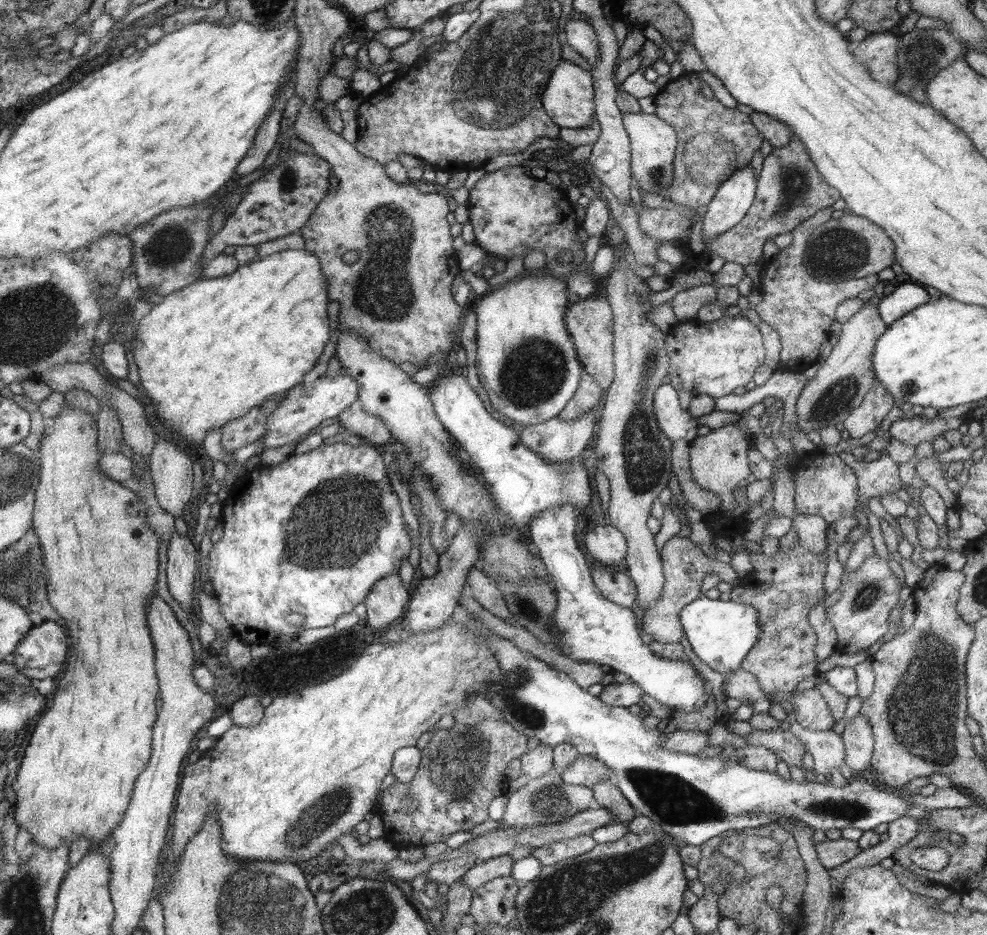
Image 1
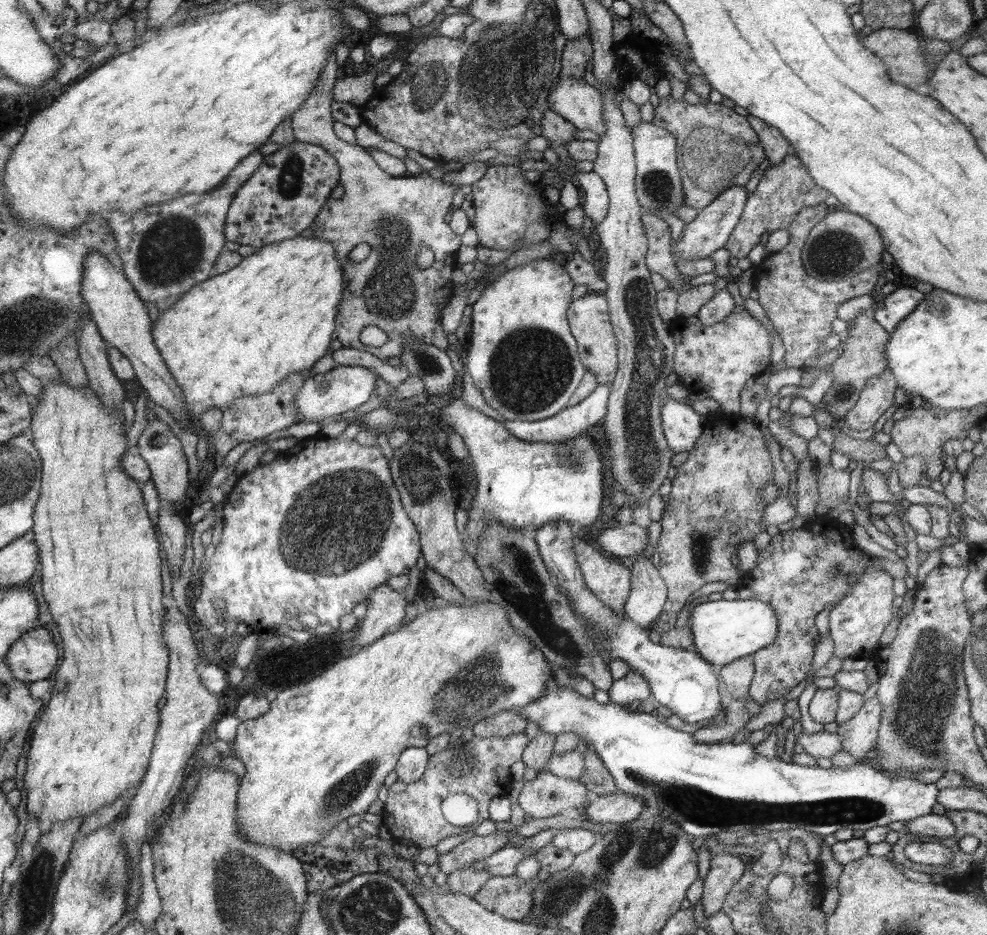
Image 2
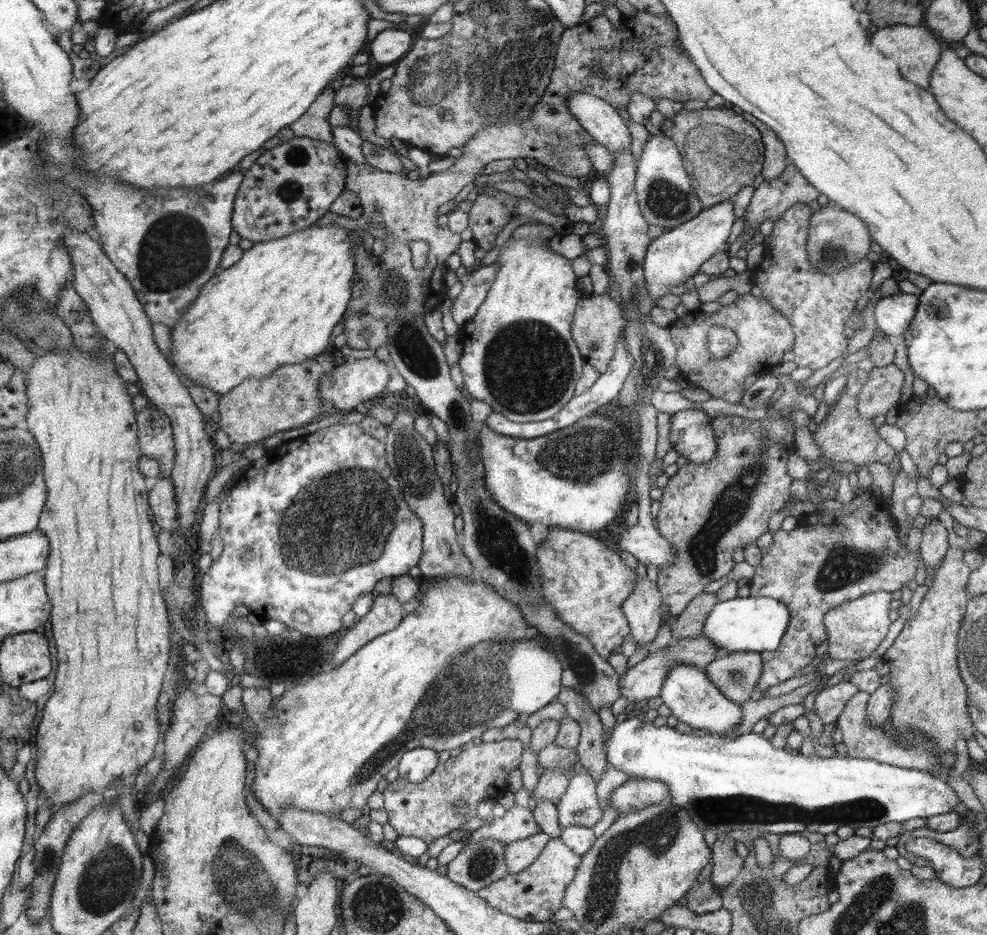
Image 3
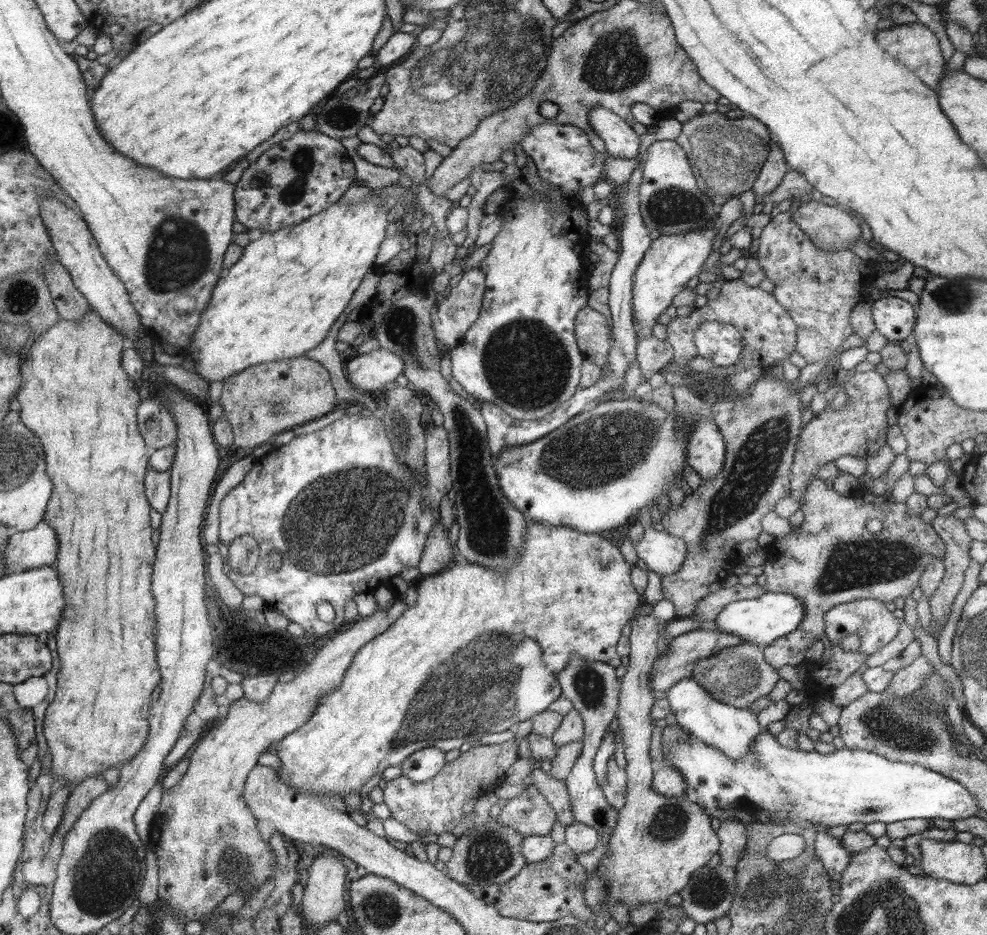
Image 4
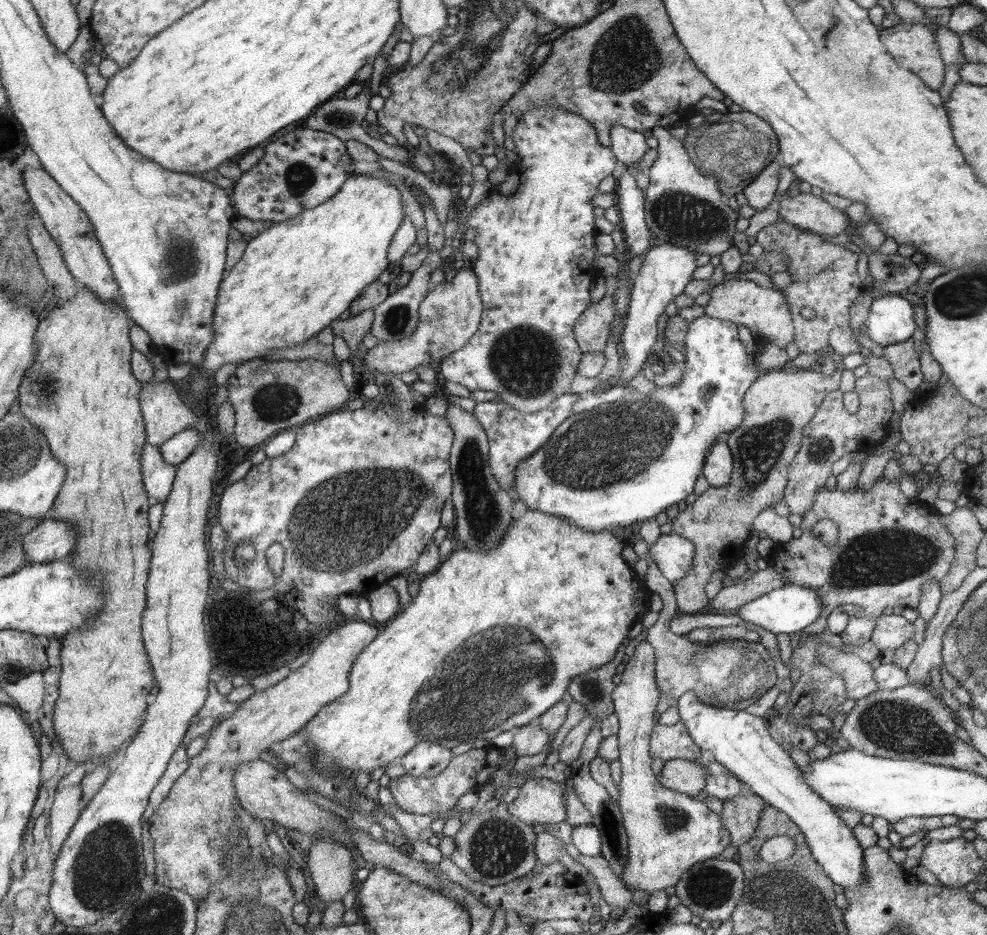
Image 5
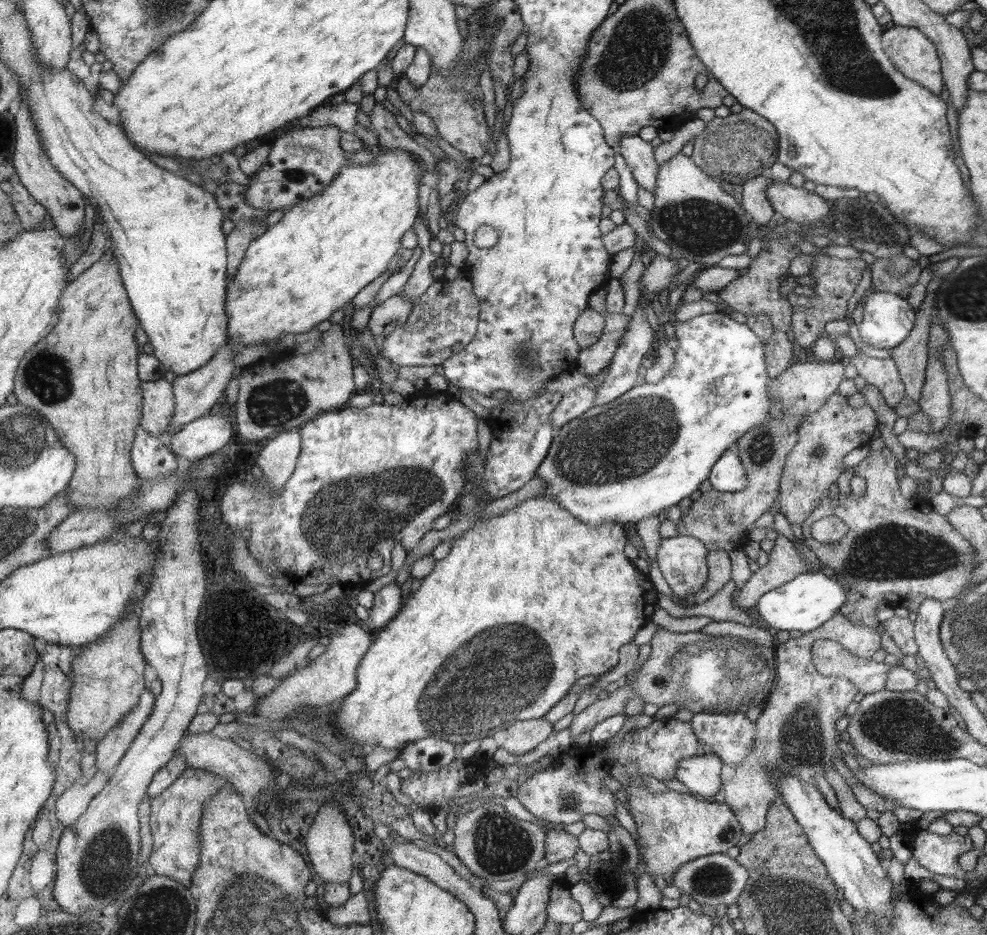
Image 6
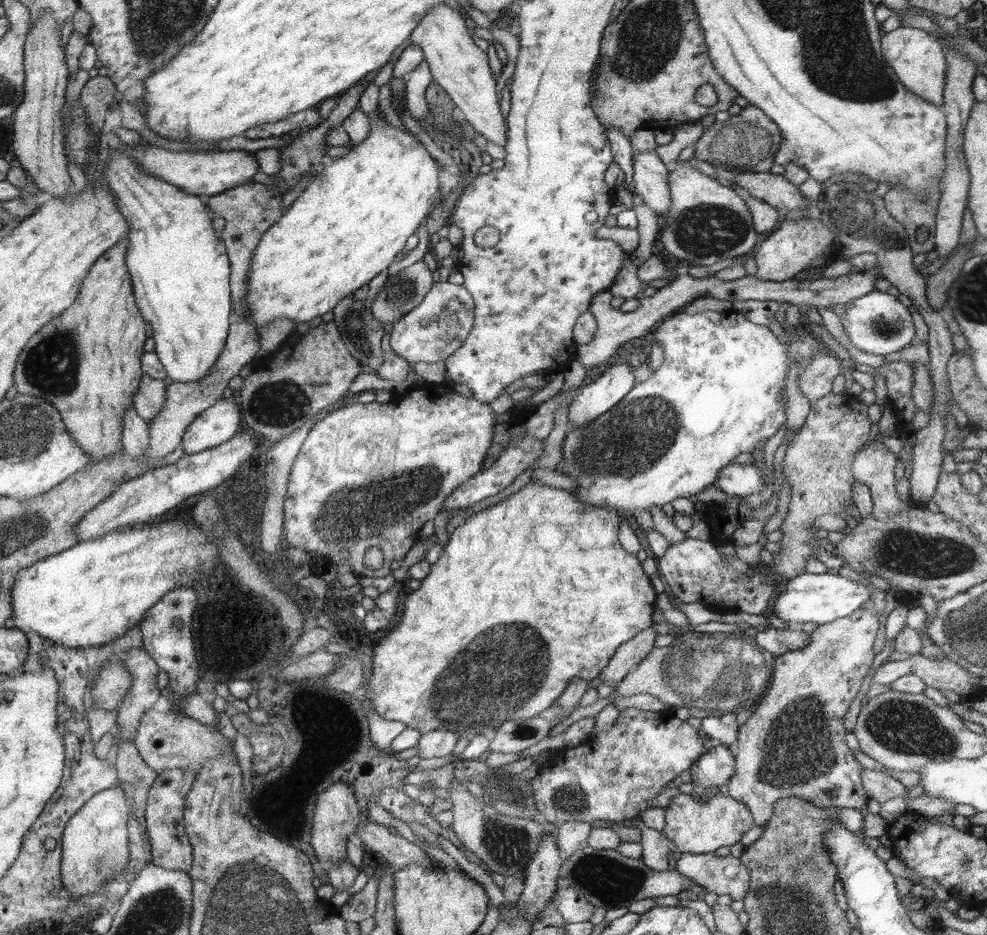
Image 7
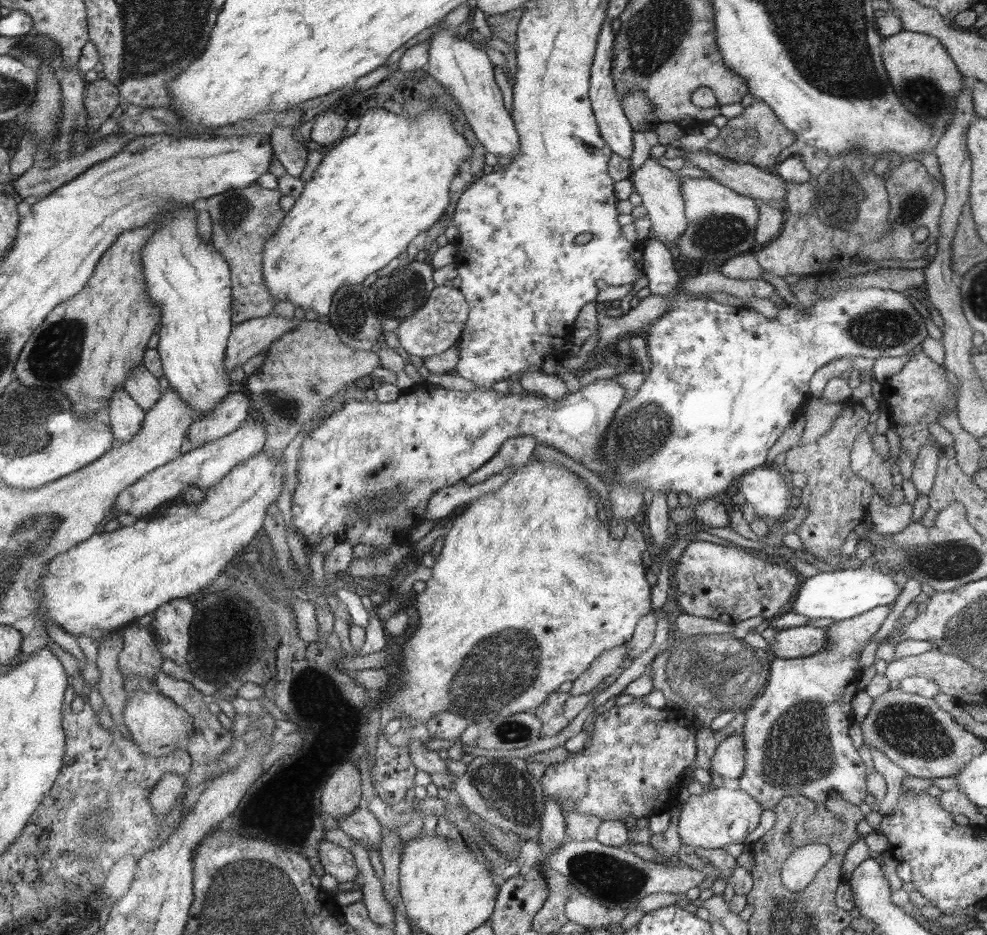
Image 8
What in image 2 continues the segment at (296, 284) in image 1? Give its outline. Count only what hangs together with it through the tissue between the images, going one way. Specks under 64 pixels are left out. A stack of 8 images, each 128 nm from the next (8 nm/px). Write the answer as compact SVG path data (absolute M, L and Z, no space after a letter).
M297 235L290 240L260 247L243 258L239 266L204 280L191 288L169 310L159 314L155 344L164 355L167 368L182 389L192 419L204 411L232 406L242 395L270 392L280 382L308 368L330 350L334 320L343 302L344 271L335 245L326 239Z

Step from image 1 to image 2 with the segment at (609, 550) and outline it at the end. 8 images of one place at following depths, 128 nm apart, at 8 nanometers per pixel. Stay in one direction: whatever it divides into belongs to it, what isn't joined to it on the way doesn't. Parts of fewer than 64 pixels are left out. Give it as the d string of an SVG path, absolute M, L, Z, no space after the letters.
M636 523L621 528L606 528L597 543L610 555L635 558L648 546L648 530Z

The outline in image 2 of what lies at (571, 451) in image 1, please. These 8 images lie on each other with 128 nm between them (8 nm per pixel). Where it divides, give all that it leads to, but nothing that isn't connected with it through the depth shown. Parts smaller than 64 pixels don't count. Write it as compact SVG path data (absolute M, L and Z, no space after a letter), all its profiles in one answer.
M611 383L599 385L590 393L590 396L586 396L584 400L578 401L578 403L574 405L570 404L563 411L560 411L558 415L537 421L506 419L503 424L506 425L508 430L518 437L519 440L530 443L565 443L568 440L575 440L578 436L582 436L584 430L588 430L590 426L594 426L596 422L600 422L600 420L604 418L604 414L606 414L606 404L610 402L608 400L608 394L611 394Z

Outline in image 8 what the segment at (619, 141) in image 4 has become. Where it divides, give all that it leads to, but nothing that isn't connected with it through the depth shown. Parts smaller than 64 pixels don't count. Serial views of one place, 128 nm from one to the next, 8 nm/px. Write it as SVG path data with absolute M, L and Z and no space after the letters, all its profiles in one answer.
M649 157L640 168L631 170L629 180L634 191L642 196L642 206L646 208L647 215L651 220L654 238L663 241L668 246L674 246L672 250L675 251L680 236L688 226L681 177L677 172L659 164L656 158Z

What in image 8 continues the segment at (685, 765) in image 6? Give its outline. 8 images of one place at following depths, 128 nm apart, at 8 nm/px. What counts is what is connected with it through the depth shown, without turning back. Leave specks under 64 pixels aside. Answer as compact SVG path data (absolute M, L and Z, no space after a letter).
M742 733L730 735L719 742L715 754L710 762L709 772L720 775L723 779L740 779L744 774L746 762L746 747Z

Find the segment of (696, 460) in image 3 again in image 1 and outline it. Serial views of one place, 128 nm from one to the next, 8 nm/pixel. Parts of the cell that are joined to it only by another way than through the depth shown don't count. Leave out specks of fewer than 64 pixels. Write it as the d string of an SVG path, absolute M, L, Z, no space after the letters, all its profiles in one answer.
M664 384L655 392L656 420L669 440L690 442L698 436L700 423L688 409L680 406L676 391L670 384Z

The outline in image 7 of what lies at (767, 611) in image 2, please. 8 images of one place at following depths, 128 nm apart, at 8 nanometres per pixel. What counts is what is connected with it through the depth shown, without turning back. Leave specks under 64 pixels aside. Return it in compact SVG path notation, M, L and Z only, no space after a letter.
M802 573L788 582L786 590L774 598L774 604L769 611L783 622L813 622L814 624L828 624L836 619L843 619L850 616L852 612L858 611L862 604L870 604L872 590L868 586L854 582L850 578L841 575L827 573L813 574Z

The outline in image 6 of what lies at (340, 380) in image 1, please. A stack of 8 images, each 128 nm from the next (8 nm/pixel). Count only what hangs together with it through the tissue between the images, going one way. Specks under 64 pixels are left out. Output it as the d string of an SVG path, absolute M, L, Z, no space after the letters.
M463 271L462 277L454 280L446 278L436 279L424 294L413 301L410 315L406 323L398 326L390 335L386 336L380 353L385 356L393 366L441 366L446 360L469 346L474 339L479 324L480 306L478 298L474 295L472 280Z

